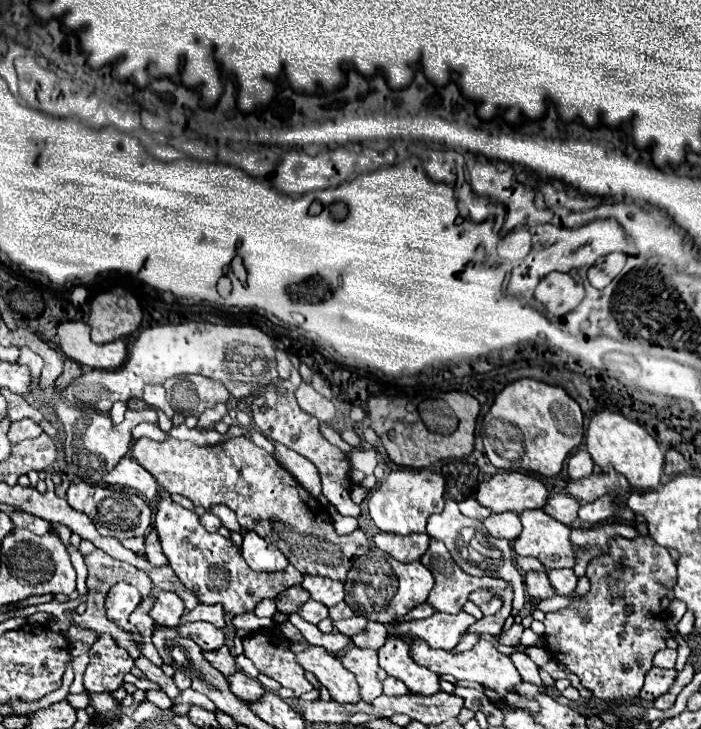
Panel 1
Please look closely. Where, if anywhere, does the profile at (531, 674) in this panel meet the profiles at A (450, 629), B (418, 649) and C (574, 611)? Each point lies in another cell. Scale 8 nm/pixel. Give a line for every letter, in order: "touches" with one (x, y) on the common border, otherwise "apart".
A: apart
B: touches (516, 668)
C: apart

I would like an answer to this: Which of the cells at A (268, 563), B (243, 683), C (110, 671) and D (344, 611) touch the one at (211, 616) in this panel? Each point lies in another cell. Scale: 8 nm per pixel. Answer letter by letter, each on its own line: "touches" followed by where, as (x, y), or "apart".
A: apart
B: apart
C: apart
D: apart

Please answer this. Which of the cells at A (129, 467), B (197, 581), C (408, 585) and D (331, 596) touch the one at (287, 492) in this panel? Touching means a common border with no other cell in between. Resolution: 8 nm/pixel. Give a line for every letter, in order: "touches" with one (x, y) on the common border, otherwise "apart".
A: touches (145, 470)
B: touches (296, 568)
C: touches (354, 561)
D: touches (324, 576)

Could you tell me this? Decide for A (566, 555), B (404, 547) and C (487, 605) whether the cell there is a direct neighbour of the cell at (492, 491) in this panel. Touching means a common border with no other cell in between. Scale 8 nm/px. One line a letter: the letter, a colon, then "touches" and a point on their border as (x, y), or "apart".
A: touches (530, 509)
B: apart
C: apart

